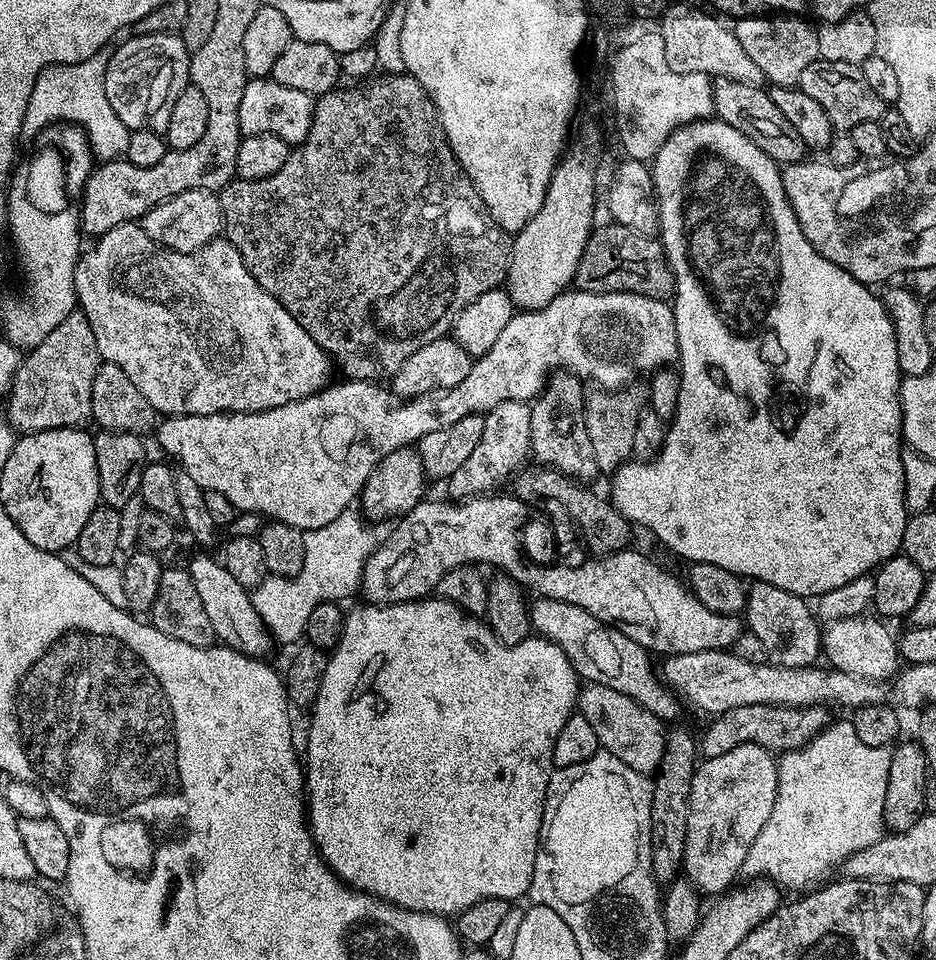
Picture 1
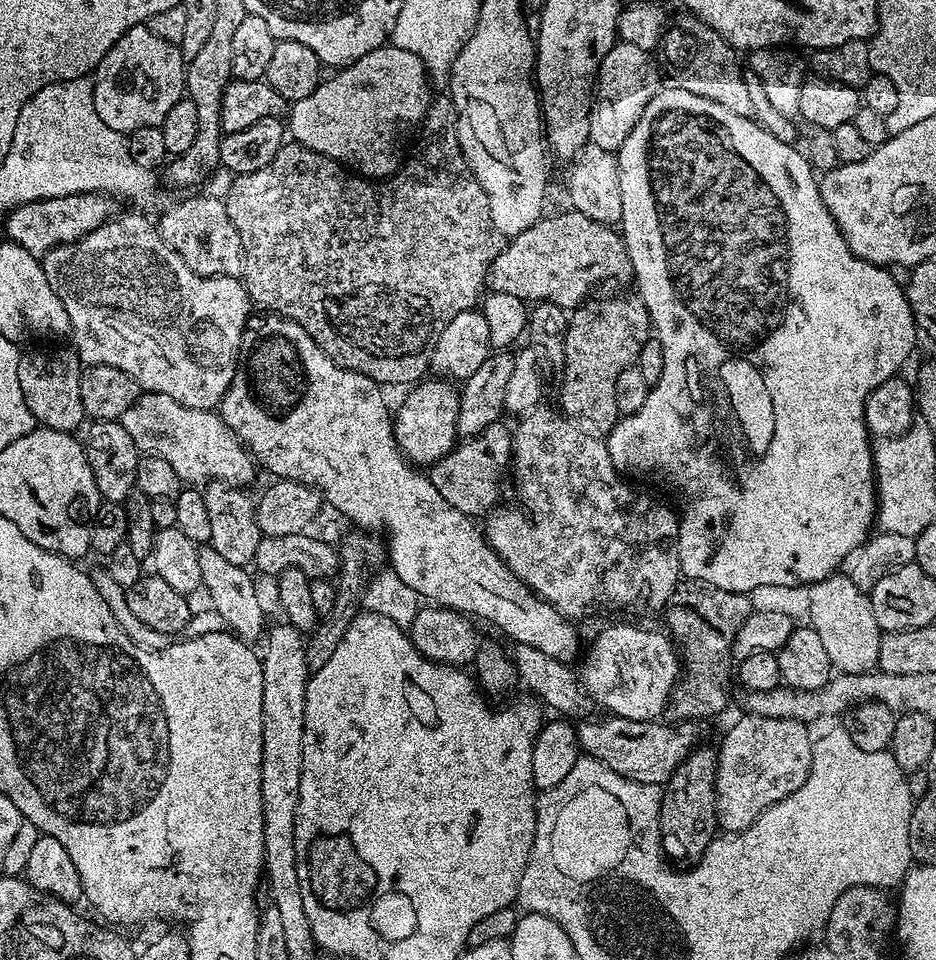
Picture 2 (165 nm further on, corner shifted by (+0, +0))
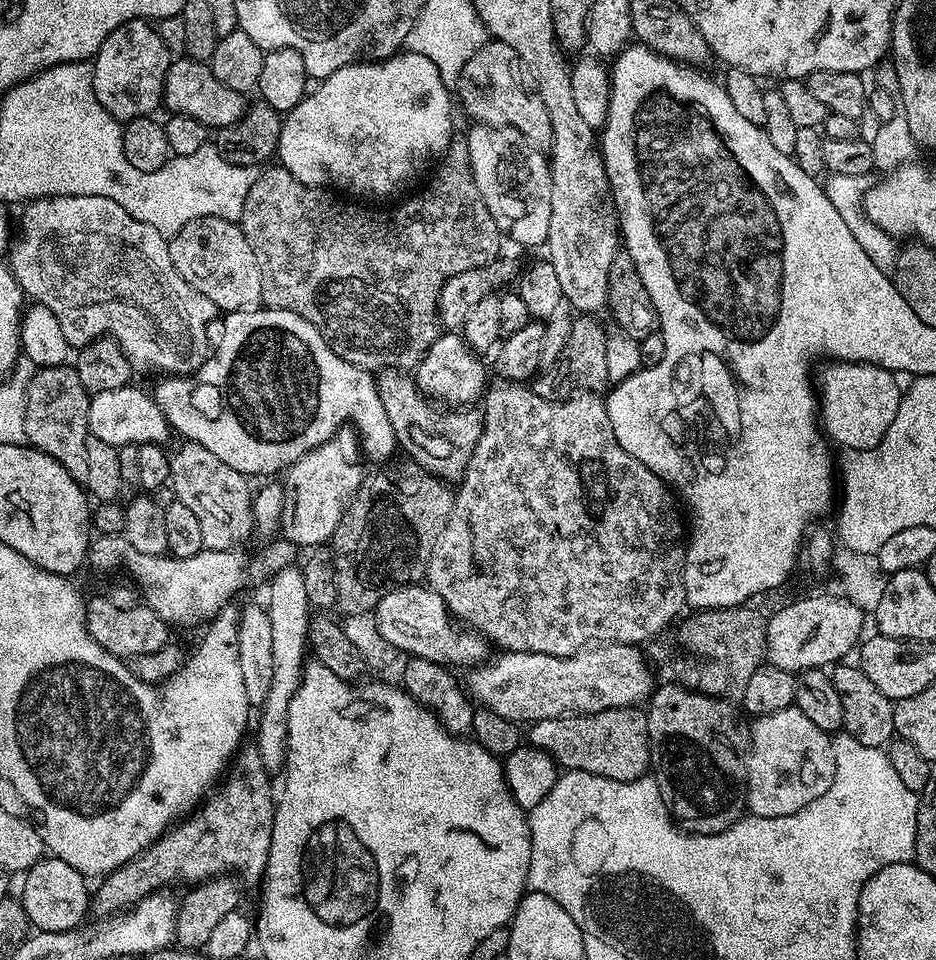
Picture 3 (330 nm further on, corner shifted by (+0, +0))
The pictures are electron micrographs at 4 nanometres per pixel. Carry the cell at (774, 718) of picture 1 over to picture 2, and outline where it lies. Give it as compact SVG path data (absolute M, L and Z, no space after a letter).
M611 714L603 718L605 720L585 719L577 727L583 755L593 756L598 762L610 766L614 774L622 774L622 778L630 778L639 784L667 784L676 767L695 748L701 747L708 736L709 721L704 718L677 723L675 726L656 720L627 720Z

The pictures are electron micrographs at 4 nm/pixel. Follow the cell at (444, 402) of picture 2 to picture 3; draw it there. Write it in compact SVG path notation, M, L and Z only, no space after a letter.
M452 330L445 331L430 346L430 350L426 350L420 364L414 369L416 385L429 400L441 405L453 409L475 405L490 384L488 372L480 360L483 359L466 343L463 335Z

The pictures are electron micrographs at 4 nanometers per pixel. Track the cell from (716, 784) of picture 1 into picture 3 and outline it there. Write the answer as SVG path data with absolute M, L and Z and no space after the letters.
M793 706L774 714L757 716L751 723L746 751L746 808L751 815L778 818L794 814L830 790L836 769L832 741L829 733L814 726L802 710Z

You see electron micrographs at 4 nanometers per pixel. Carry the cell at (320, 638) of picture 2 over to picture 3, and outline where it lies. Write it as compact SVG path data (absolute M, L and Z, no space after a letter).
M396 463L381 467L384 468L381 472L369 471L365 475L330 541L338 582L336 608L344 611L348 618L371 613L376 603L390 590L423 581L430 558L434 554L434 546L438 546L438 538L442 538L442 530L446 530L446 522L450 522L452 507L456 501L453 485L428 473L416 463Z

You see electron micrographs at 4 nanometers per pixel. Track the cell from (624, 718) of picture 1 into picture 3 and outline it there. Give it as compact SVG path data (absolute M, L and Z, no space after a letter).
M413 582L404 585L403 588L390 590L376 603L374 619L389 649L397 653L417 656L445 666L453 666L452 664L479 666L489 659L489 641L478 632L471 630L460 632L461 625L454 622L444 599L423 583Z

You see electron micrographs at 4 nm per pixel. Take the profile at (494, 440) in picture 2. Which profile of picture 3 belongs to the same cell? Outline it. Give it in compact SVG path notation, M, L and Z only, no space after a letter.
M381 368L375 373L374 379L378 398L382 398L382 407L394 429L397 447L405 452L405 457L442 480L462 480L484 429L483 409L478 406L461 409L435 406L420 391L415 379L407 371L398 368Z

